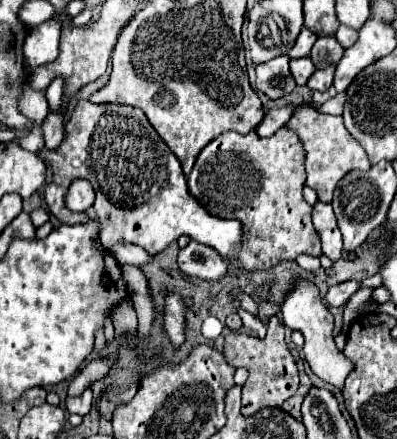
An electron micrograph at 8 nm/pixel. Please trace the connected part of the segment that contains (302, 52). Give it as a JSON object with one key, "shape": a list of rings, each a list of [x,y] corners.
{"shape":[[[303,27],[301,33],[299,33],[299,37],[297,37],[297,41],[295,41],[295,45],[291,47],[291,51],[289,51],[287,55],[289,55],[291,59],[297,59],[297,57],[309,57],[311,47],[313,47],[315,41],[317,41],[317,35],[311,33],[307,27]]]}

